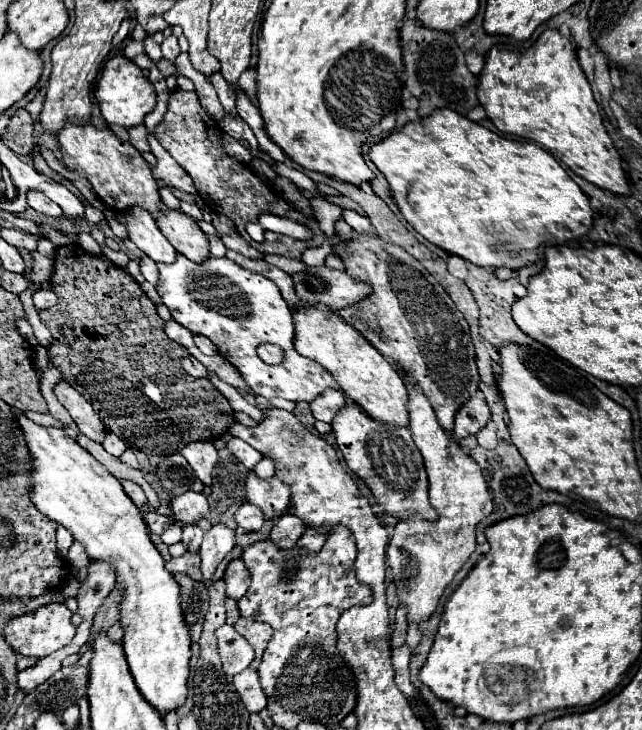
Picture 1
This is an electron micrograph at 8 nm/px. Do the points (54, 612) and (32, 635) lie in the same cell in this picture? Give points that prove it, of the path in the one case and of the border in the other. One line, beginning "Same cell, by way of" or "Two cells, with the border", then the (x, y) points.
Same cell, by way of (45, 636)

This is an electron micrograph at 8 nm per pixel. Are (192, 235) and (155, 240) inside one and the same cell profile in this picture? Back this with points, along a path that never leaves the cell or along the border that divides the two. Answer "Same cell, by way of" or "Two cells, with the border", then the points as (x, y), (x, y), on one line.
Two cells, with the border (155, 217), (157, 227), (169, 240), (169, 243), (175, 247), (178, 254)

